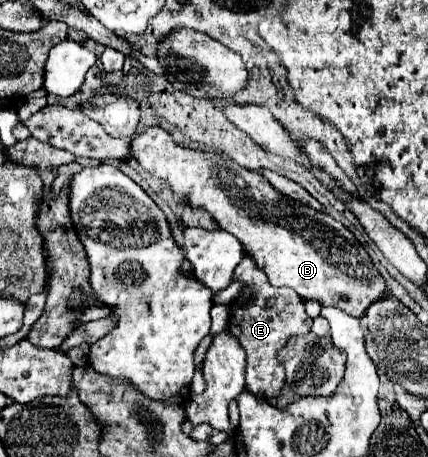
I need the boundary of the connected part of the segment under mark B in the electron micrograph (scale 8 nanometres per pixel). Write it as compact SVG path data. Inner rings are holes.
M149 125L143 133L139 133L131 141L129 153L141 163L143 169L147 169L153 177L165 181L171 191L179 193L185 205L193 209L205 209L213 215L219 229L235 235L243 251L257 263L259 269L267 273L267 279L273 287L291 287L303 299L315 299L321 305L339 307L353 317L361 317L369 303L389 295L383 277L375 271L371 263L369 253L343 223L339 223L327 213L321 215L319 211L301 205L299 201L291 201L289 207L289 199L283 193L277 193L277 189L273 189L273 185L269 185L269 181L261 173L241 167L223 153L183 147L175 143L173 135L161 125Z

